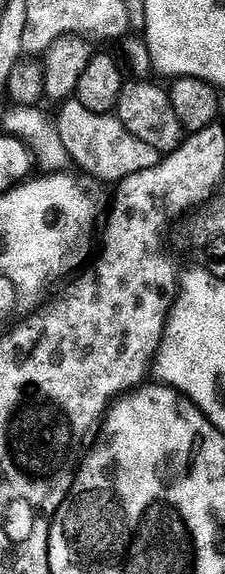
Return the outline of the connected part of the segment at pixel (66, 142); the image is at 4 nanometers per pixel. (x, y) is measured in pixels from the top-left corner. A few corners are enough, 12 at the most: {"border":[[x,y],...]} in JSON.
{"border":[[67,100],[62,149],[89,173],[120,182],[162,161],[116,115]]}

